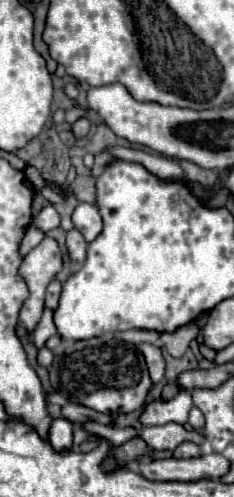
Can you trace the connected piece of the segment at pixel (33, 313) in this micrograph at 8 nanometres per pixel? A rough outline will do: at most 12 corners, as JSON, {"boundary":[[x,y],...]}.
{"boundary":[[45,236],[21,262],[29,286],[19,320],[31,332],[45,308],[45,288],[61,272],[55,238]]}

